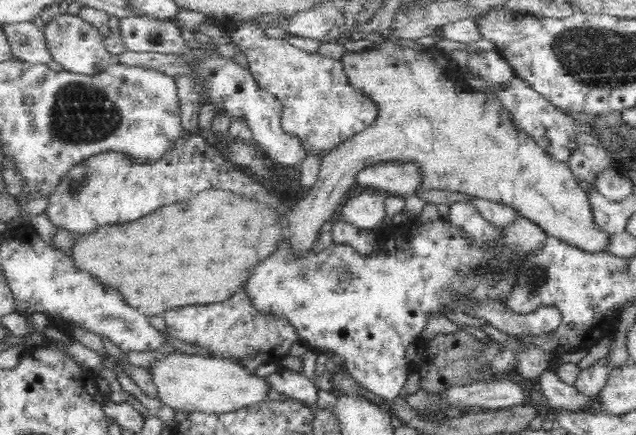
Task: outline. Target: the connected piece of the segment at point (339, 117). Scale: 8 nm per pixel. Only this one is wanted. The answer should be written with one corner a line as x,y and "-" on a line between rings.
256,21
238,23
230,38
258,84
285,101
283,128
297,133
307,152
321,151
325,156
333,147
373,124
378,113
376,104
350,84
341,59
311,54
299,45
293,46
287,36
269,38
262,23

